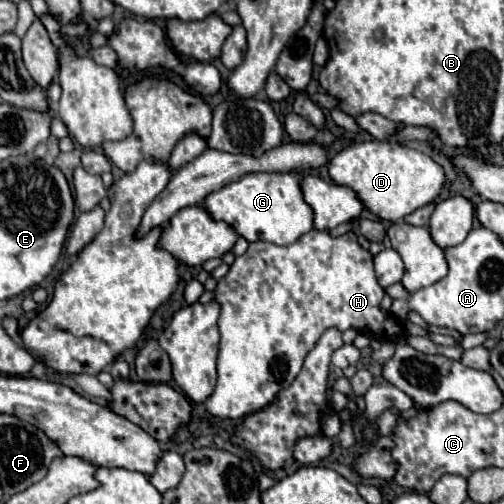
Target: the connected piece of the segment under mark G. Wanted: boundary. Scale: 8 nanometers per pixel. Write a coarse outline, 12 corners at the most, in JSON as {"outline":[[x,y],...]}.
{"outline":[[250,173],[202,203],[248,243],[312,229],[298,173]]}

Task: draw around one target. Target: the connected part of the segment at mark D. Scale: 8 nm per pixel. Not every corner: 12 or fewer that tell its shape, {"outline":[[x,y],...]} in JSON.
{"outline":[[398,141],[344,147],[334,183],[378,219],[434,201],[444,171]]}

